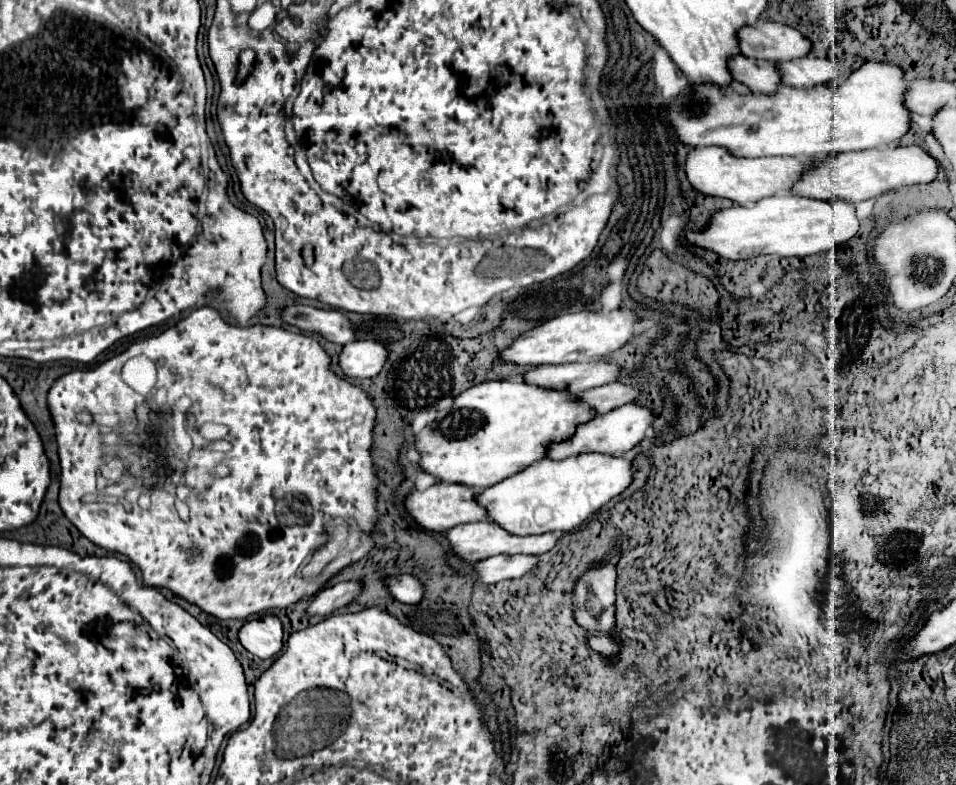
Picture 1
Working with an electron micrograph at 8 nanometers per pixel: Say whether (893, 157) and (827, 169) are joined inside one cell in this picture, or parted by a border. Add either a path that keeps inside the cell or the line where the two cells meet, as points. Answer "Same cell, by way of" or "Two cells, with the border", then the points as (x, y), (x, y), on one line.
Same cell, by way of (840, 167)

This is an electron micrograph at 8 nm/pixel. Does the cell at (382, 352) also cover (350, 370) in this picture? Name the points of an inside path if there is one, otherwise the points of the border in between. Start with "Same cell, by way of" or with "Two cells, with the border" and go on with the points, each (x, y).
Same cell, by way of (366, 358)

